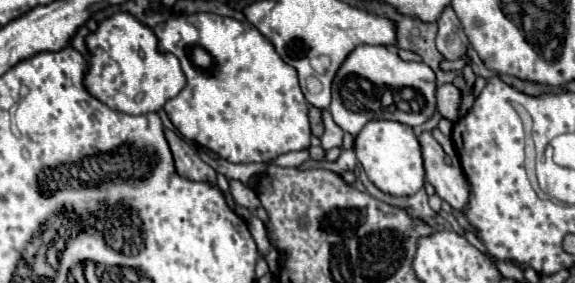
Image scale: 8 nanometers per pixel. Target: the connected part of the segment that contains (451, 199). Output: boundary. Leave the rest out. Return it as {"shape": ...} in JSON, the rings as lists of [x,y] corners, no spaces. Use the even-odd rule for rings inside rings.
{"shape":[[[424,131],[420,137],[422,159],[426,169],[426,179],[434,185],[436,193],[448,201],[454,209],[464,209],[468,201],[468,183],[460,167],[450,167],[444,163],[444,149],[432,137],[432,133]]]}

